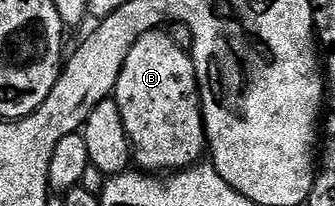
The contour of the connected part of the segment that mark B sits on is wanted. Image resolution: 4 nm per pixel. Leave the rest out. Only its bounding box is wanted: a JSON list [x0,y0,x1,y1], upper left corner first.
[111,31,206,174]

